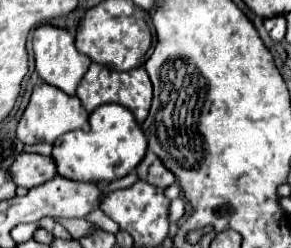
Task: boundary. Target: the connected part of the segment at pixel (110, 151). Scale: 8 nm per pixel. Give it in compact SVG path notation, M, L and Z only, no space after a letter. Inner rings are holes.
M101 105L89 117L89 131L69 131L53 143L57 173L73 181L109 183L129 175L145 157L147 139L133 113L121 105Z

